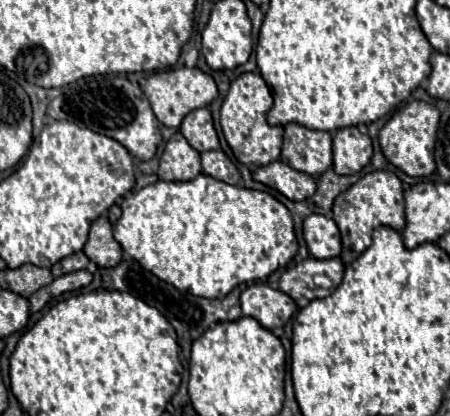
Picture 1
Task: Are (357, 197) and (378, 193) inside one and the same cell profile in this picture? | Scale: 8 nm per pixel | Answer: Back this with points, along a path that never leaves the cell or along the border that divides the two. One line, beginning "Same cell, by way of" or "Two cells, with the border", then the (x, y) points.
Same cell, by way of (362, 191)

